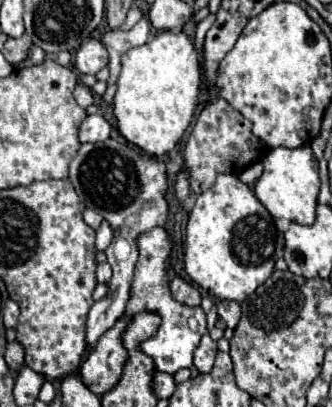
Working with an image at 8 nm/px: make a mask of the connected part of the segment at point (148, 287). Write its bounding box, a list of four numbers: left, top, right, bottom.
[126,226,206,374]

